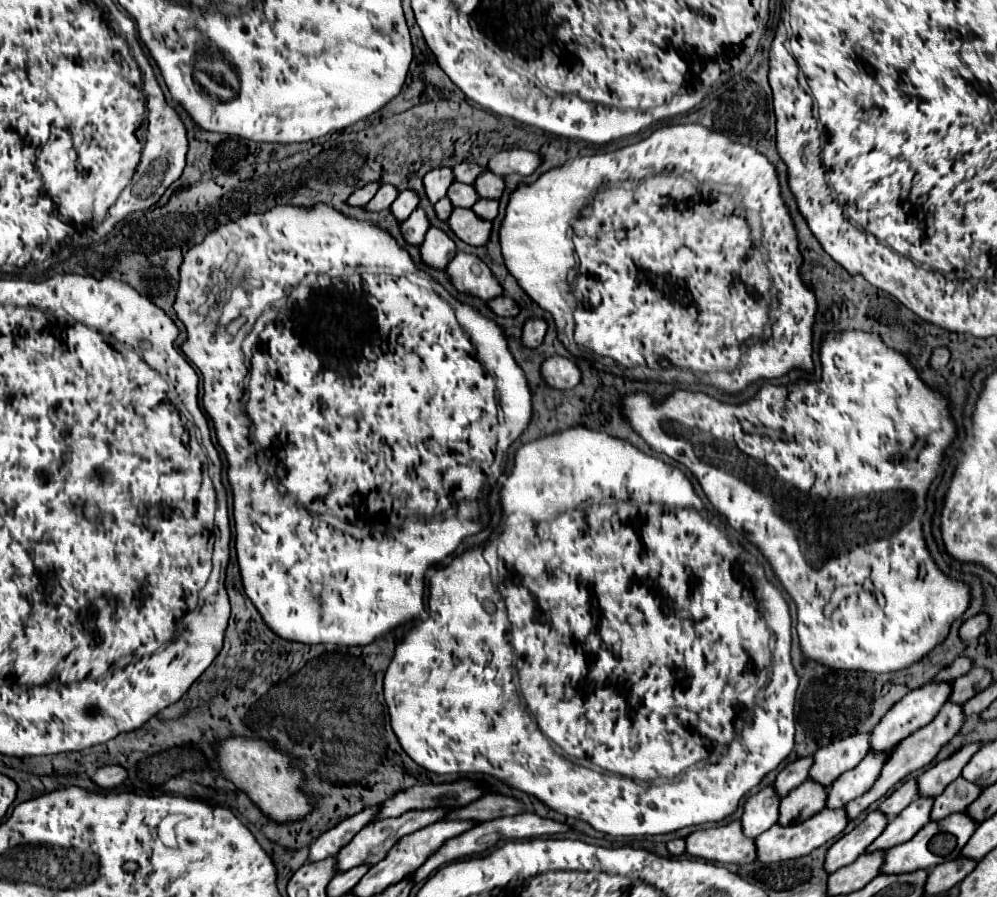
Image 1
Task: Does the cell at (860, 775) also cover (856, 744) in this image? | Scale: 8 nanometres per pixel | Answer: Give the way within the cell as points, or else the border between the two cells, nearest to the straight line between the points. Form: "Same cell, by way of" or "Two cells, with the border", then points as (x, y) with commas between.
Two cells, with the border (834, 783), (836, 779), (840, 778), (840, 775), (843, 775), (846, 771), (851, 771), (860, 761), (863, 761), (869, 750)

